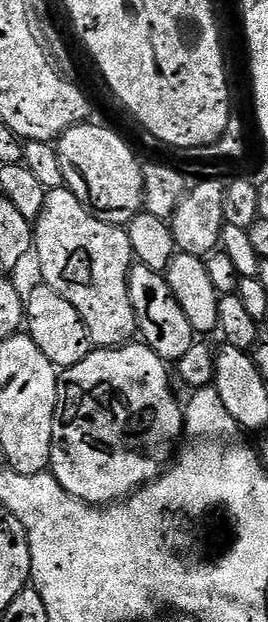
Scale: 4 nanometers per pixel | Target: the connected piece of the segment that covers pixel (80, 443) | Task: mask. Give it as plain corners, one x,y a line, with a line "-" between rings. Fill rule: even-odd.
128,343
114,349
92,348
91,354
81,359
81,363
62,370
49,471
69,495
91,505
110,505
112,501
122,501
136,489
150,485
168,468
183,436
185,409
171,390
167,369
168,362
160,359
149,346

